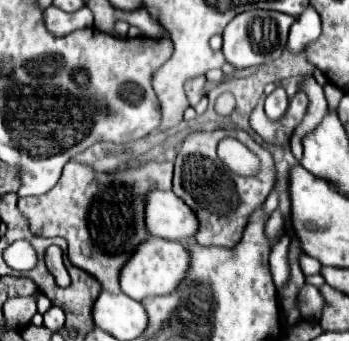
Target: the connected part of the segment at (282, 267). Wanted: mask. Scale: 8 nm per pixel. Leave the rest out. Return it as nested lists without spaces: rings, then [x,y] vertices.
[[[283,234],[279,238],[279,242],[273,246],[273,252],[271,252],[271,258],[269,258],[269,264],[271,264],[271,274],[273,274],[273,282],[277,286],[277,290],[281,290],[289,278],[291,278],[291,270],[289,270],[289,260],[287,260],[287,254],[289,254],[289,236]]]

